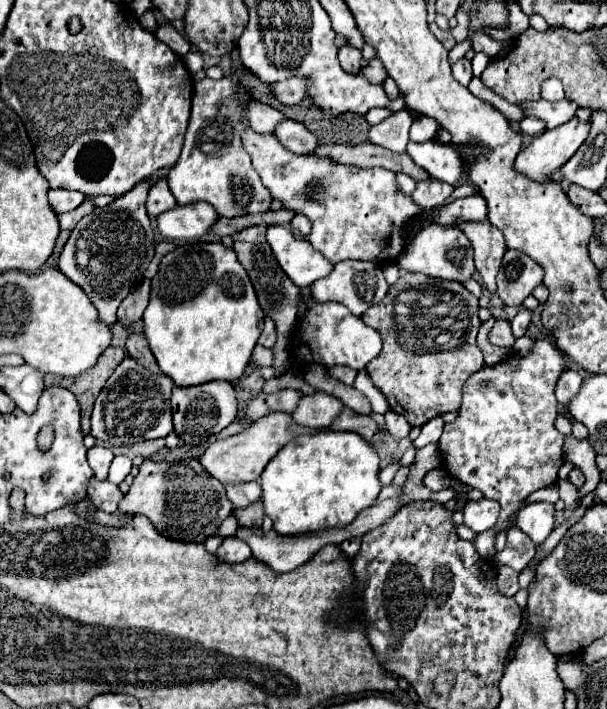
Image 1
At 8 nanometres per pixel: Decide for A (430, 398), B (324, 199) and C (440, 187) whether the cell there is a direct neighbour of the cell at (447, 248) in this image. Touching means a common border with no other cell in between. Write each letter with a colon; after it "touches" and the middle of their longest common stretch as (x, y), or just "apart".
A: touches (433, 276)
B: touches (443, 226)
C: apart

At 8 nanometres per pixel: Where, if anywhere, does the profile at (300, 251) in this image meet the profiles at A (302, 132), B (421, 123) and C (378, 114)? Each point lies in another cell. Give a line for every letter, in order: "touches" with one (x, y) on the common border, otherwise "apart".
A: apart
B: apart
C: apart

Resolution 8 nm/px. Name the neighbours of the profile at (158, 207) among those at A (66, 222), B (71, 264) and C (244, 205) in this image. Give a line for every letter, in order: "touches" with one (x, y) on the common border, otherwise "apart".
A: apart
B: touches (146, 200)
C: touches (170, 191)

